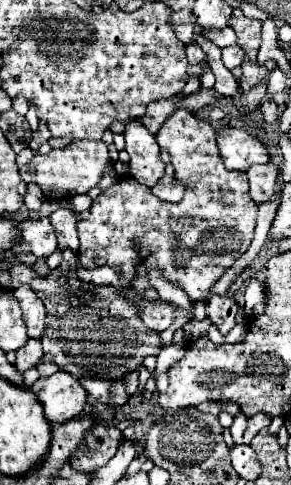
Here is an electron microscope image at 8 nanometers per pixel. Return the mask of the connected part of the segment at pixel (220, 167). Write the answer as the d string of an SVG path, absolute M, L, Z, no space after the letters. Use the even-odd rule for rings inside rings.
M180 150L182 162L176 162L176 178L186 184L186 194L180 204L170 204L160 200L152 194L150 188L144 184L138 184L138 180L124 176L118 184L104 190L102 202L96 198L90 216L82 222L78 222L78 234L80 234L80 248L78 260L84 268L94 268L108 264L110 268L120 268L120 284L124 290L136 292L142 298L142 292L150 286L146 272L156 268L164 274L168 282L174 286L180 286L192 300L202 300L210 286L224 274L226 268L230 268L250 246L254 238L254 226L256 226L256 212L258 204L248 194L248 178L244 172L226 172L220 154L204 154L204 152L192 152L184 154ZM140 238L142 246L136 250L132 246L132 240Z

